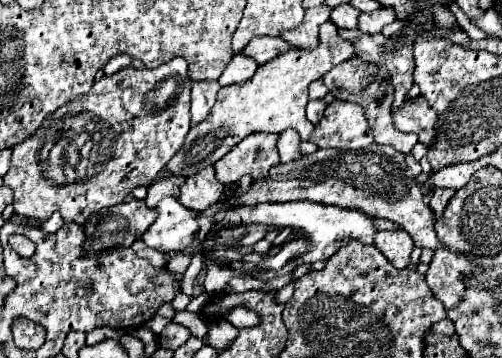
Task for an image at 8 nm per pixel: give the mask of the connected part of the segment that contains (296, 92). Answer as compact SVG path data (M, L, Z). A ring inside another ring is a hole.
M327 21L319 31L319 47L313 51L305 51L299 47L291 47L289 51L277 55L265 65L259 65L255 75L245 83L221 87L217 93L217 101L209 111L209 117L201 121L197 127L193 125L189 135L185 137L185 145L179 149L175 157L165 165L163 173L175 177L191 177L201 169L215 165L233 145L237 145L243 137L255 131L263 133L281 133L287 127L293 127L303 141L309 141L313 133L313 125L305 117L305 105L309 101L307 87L311 81L321 79L335 65L353 57L353 45L339 37L337 27Z

